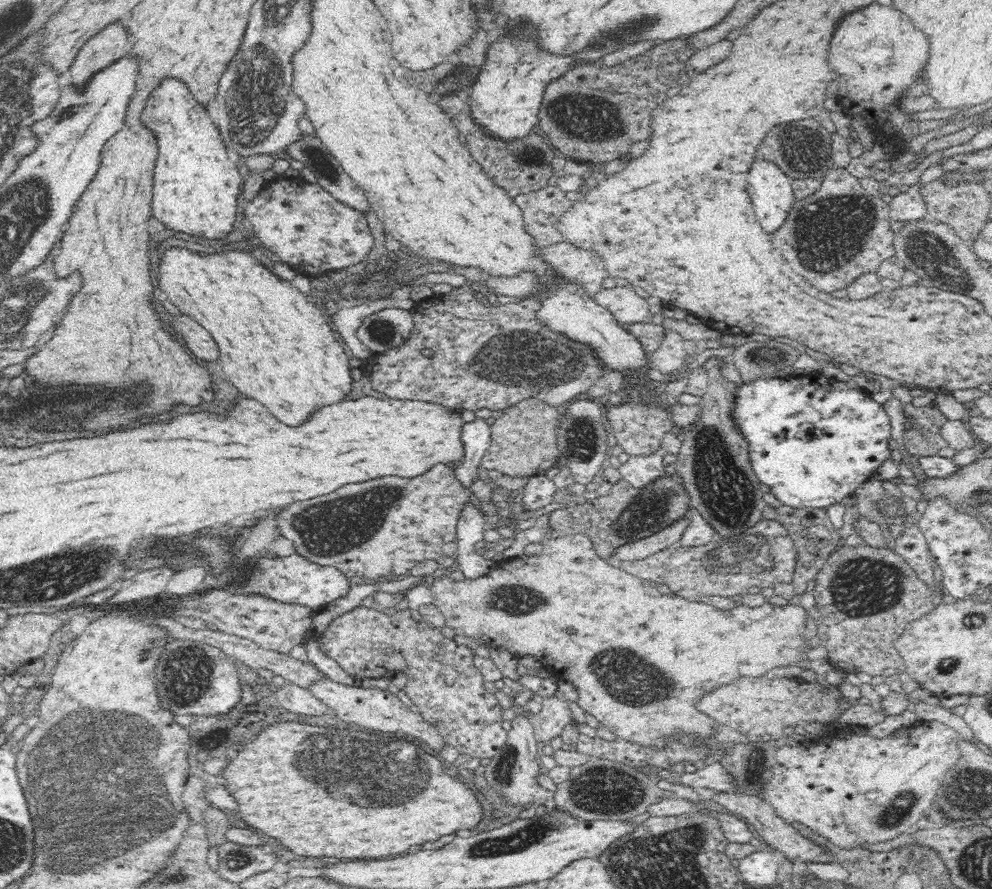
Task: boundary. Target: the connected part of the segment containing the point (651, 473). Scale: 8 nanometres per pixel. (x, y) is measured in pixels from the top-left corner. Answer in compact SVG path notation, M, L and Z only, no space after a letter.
M661 446L652 454L629 456L627 461L620 464L618 472L621 478L634 488L644 488L664 474L664 456L667 452Z

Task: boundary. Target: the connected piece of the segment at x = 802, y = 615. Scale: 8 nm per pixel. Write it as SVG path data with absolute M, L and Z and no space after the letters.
M574 532L570 535L560 535L558 537L550 536L550 538L542 540L541 544L542 560L538 562L538 558L536 558L536 564L532 562L532 566L524 564L522 558L514 558L510 559L510 562L504 560L499 564L495 564L486 576L464 578L461 581L454 581L449 577L434 579L427 584L430 593L433 594L432 604L446 619L445 626L452 629L456 635L468 636L479 642L485 642L491 647L508 650L516 657L533 656L542 668L548 670L552 678L573 682L577 686L577 703L585 712L589 712L596 720L599 720L599 725L603 725L606 729L612 731L616 737L636 742L640 746L657 746L657 748L664 746L666 736L675 736L682 742L701 743L705 736L712 734L712 726L710 724L656 724L656 708L642 708L642 704L658 704L658 702L660 704L694 704L704 692L714 690L718 686L724 686L728 682L734 682L738 676L764 676L768 670L772 670L776 666L786 666L786 664L790 664L794 660L806 658L807 642L804 638L804 633L807 630L806 623L810 615L806 614L808 610L804 609L800 604L774 606L767 602L763 606L758 606L758 608L749 608L738 603L733 610L722 612L722 610L718 610L714 606L708 606L703 600L691 602L676 594L663 596L656 587L651 587L650 582L642 584L640 578L630 576L628 568L612 568L610 564L604 562L601 556L598 556L598 553L596 553L596 556L566 556L562 552L564 548L594 548L590 537L584 534L584 532Z

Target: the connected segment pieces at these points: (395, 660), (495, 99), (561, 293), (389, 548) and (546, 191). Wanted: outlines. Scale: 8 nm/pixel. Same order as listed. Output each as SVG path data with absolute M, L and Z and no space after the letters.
M404 604L394 616L386 616L378 610L361 605L334 618L328 624L326 631L320 635L317 647L338 666L354 676L359 681L365 678L386 676L391 678L396 672L406 672L407 684L405 693L411 698L414 708L423 719L432 724L442 739L453 746L459 753L492 758L506 744L507 732L502 728L502 706L498 703L491 687L482 678L480 670L476 669L470 646L460 646L453 639L445 638L438 628L429 623L416 624L412 620L409 608Z
M500 36L498 42L488 50L488 56L476 79L470 81L472 93L468 98L474 123L489 138L500 140L505 144L526 138L537 131L538 113L542 107L543 94L548 83L566 74L574 62L578 64L578 60L598 60L600 56L610 54L618 48L620 48L618 42L608 40L604 46L596 50L586 50L576 56L556 56L540 50L534 40Z
M560 280L556 292L552 292L552 294L544 292L540 296L544 298L542 308L538 312L540 322L545 322L548 328L554 332L559 332L572 340L583 342L593 348L593 352L597 354L597 358L604 368L623 372L624 375L638 374L638 372L648 370L648 367L644 367L648 354L642 351L642 345L638 343L638 339L626 331L622 324L614 321L612 313L606 307L596 304L593 297L582 292L580 287L566 284L564 280Z
M434 464L434 468L430 468L426 474L410 480L384 476L364 484L346 484L336 492L310 502L294 502L280 512L276 520L280 536L292 540L295 552L310 562L337 568L348 578L359 576L367 581L383 579L388 575L398 578L406 576L418 562L440 558L440 544L457 540L458 519L466 502L472 503L483 516L487 515L481 510L481 500L470 490L470 487L464 488L460 484L450 466Z
M547 186L541 190L518 194L512 200L520 209L524 217L524 228L528 234L534 236L540 248L564 242L560 232L554 228L554 222L570 210L570 199L557 186Z

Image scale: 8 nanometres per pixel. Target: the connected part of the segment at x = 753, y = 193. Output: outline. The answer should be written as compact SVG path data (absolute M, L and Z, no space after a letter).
M756 160L748 172L748 194L754 214L770 236L785 223L796 201L791 182L776 164L766 160Z

